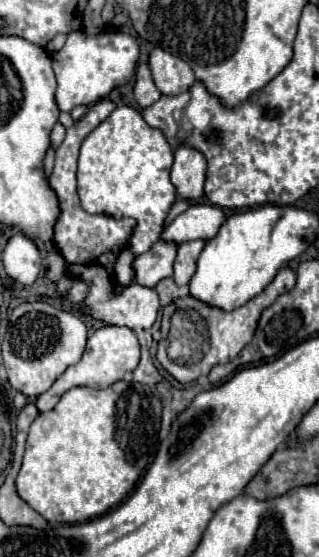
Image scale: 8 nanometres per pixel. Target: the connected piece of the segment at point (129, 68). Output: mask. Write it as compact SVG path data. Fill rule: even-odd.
M77 30L67 36L65 46L53 54L53 72L57 76L57 92L55 102L61 112L71 112L79 104L95 104L107 94L125 84L135 68L139 58L139 46L131 34L123 34L117 30L103 30L97 36L87 36Z

